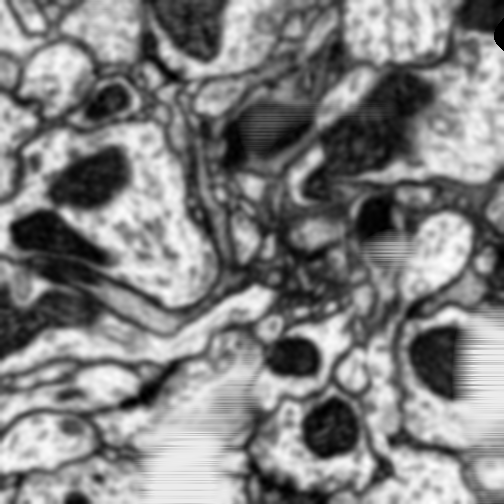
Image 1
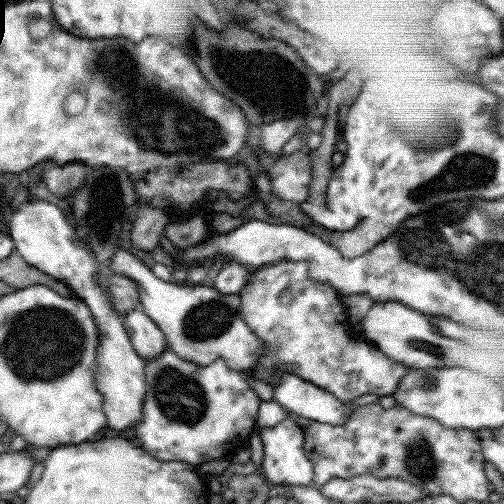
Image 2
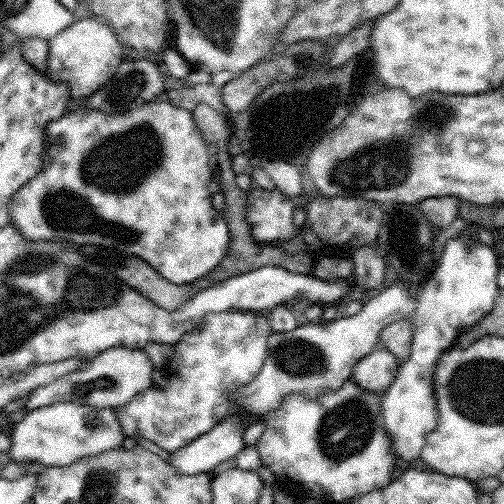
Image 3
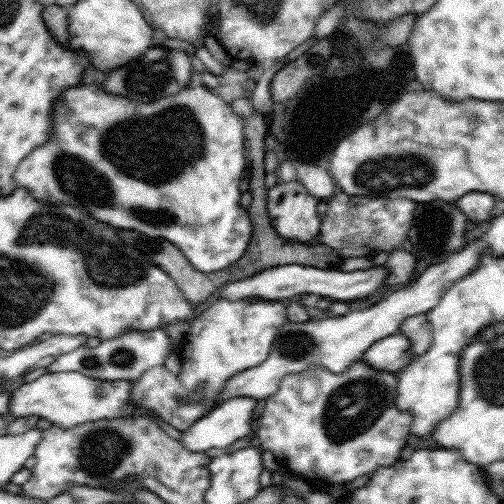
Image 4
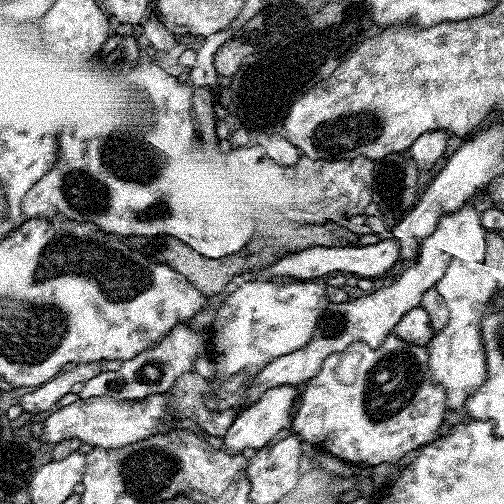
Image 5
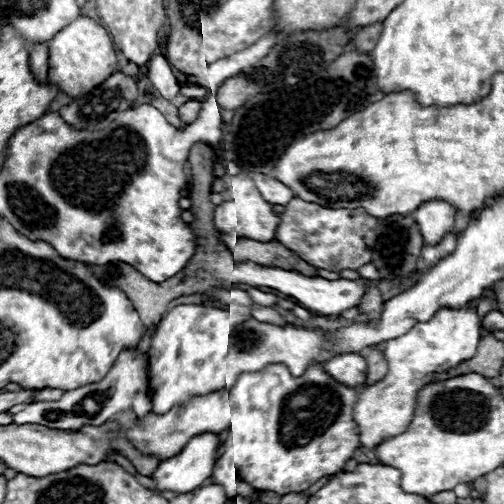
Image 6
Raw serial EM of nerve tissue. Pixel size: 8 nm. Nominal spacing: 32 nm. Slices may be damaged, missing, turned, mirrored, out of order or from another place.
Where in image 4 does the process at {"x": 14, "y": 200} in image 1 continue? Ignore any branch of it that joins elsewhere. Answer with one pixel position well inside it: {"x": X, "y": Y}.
{"x": 170, "y": 174}

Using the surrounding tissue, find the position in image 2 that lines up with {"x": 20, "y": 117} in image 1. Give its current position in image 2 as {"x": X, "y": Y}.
{"x": 498, "y": 69}

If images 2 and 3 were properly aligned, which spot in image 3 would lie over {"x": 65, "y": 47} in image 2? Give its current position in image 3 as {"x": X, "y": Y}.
{"x": 494, "y": 104}

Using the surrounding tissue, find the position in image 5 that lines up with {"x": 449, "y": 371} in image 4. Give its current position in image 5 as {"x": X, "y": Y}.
{"x": 470, "y": 343}

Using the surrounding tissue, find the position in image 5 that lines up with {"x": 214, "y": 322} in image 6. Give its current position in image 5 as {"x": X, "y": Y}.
{"x": 293, "y": 294}

